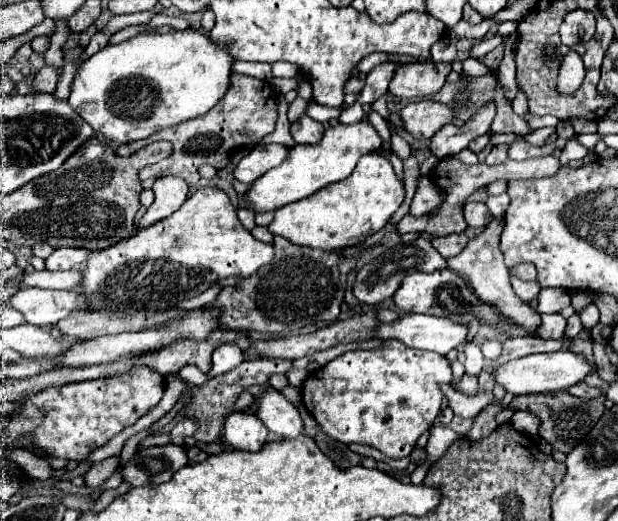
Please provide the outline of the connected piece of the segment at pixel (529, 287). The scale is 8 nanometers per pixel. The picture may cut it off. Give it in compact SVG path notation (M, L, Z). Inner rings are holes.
M513 277L511 283L513 283L515 293L517 293L523 301L527 301L527 303L531 303L531 301L539 295L539 291L541 291L541 287L539 287L537 281L521 281L521 279Z

